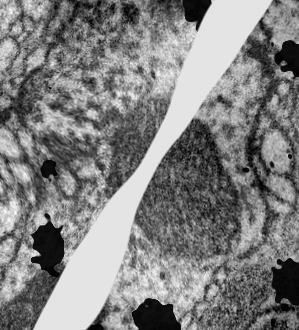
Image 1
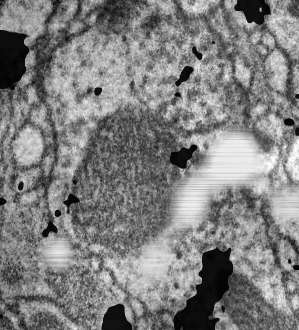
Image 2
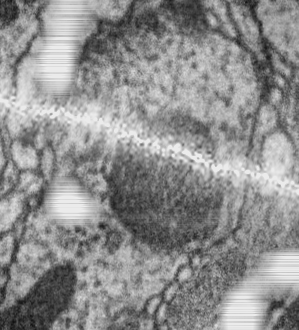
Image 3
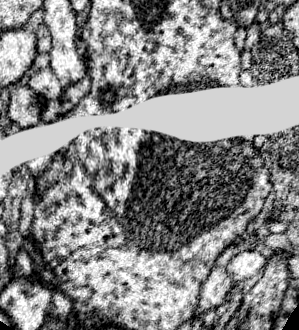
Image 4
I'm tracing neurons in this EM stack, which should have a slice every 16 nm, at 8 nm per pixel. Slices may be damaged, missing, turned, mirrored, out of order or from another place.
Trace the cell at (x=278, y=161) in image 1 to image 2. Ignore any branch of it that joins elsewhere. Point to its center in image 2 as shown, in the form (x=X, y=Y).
(x=29, y=147)

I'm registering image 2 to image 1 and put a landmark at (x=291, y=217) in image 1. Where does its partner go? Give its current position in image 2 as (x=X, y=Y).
(x=23, y=206)

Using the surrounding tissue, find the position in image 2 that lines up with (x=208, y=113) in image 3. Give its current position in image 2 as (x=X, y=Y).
(x=97, y=109)

